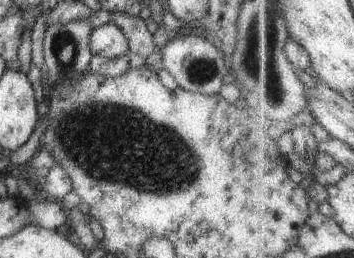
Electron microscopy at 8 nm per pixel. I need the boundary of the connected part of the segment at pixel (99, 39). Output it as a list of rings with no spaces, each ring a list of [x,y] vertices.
[[[113,22],[93,27],[88,44],[92,54],[106,58],[119,57],[129,52],[125,35]]]

